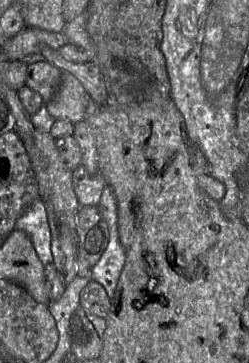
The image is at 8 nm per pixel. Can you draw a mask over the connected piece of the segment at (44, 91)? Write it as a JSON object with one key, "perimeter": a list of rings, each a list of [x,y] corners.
{"perimeter":[[[47,60],[27,66],[25,85],[40,94],[48,103],[56,94],[61,83],[62,72]]]}

